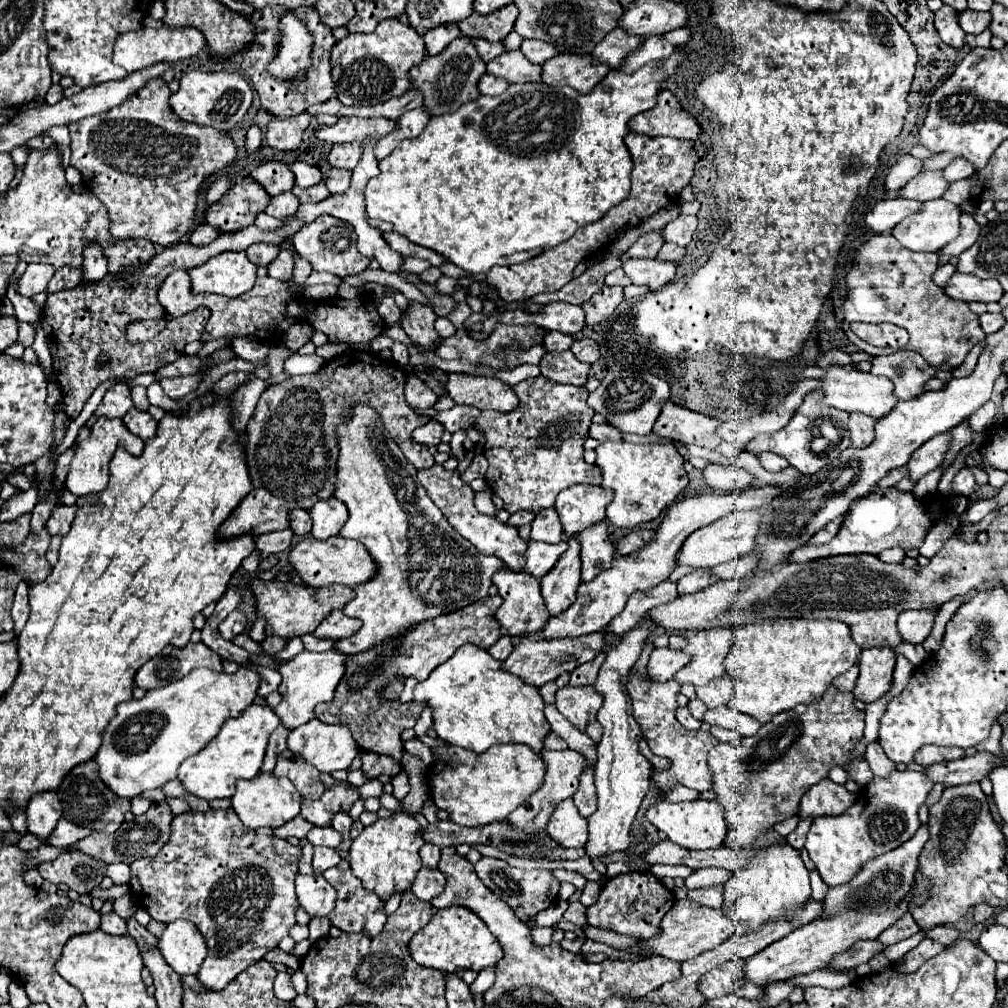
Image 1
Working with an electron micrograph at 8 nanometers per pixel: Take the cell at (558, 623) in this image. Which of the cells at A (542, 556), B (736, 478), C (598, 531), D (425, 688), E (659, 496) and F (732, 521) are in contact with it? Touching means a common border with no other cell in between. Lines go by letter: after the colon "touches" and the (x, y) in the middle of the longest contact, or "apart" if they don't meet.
A: apart
B: touches (740, 490)
C: touches (602, 571)
D: apart
E: touches (672, 503)
F: touches (709, 524)

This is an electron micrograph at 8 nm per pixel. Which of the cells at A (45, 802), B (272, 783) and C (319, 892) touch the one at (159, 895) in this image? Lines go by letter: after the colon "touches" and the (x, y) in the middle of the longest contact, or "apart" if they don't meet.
A: apart
B: touches (245, 824)
C: touches (295, 890)

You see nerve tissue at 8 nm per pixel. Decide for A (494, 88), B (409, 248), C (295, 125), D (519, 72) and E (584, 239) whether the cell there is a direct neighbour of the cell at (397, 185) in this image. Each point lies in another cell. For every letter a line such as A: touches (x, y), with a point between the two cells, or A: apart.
A: touches (497, 94)
B: touches (421, 245)
C: apart
D: touches (525, 82)
E: touches (589, 222)

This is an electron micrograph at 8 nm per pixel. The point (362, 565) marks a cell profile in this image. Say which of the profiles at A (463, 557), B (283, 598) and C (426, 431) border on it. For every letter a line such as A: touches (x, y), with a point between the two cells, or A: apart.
A: touches (368, 554)
B: touches (328, 585)
C: apart

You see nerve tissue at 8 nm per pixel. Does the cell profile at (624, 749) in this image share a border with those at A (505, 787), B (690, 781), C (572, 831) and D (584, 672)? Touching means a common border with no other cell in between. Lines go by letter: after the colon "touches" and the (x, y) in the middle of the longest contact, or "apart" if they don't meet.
A: apart
B: touches (632, 705)
C: touches (587, 832)
D: touches (600, 667)

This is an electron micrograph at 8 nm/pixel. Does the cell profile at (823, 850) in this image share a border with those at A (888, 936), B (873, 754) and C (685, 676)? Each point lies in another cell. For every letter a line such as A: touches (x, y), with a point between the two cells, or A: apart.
A: apart
B: touches (884, 776)
C: apart

